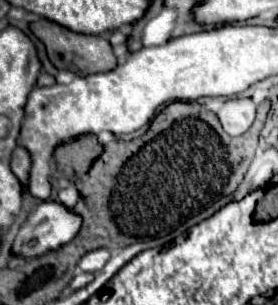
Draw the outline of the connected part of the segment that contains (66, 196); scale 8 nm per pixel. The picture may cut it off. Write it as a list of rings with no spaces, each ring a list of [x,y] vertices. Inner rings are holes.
[[[67,183],[65,187],[59,189],[59,201],[61,201],[63,205],[67,205],[67,207],[73,209],[75,203],[77,203],[77,199],[79,199],[79,193],[77,193],[75,183]]]

